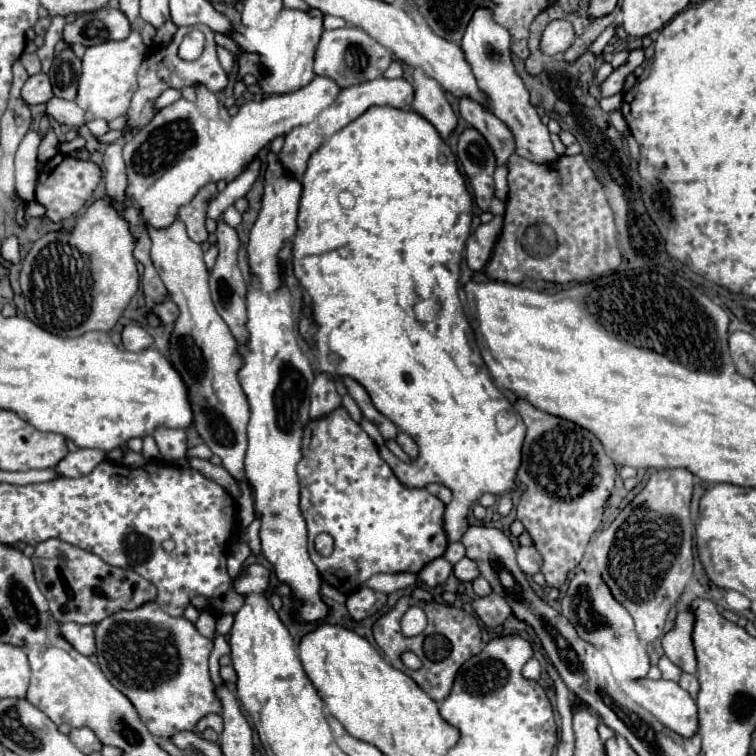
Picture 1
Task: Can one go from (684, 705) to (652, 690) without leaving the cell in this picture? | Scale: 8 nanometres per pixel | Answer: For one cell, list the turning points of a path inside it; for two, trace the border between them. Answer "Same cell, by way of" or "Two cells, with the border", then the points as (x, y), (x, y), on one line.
Same cell, by way of (681, 704)

